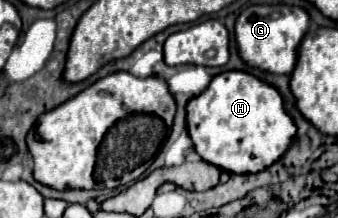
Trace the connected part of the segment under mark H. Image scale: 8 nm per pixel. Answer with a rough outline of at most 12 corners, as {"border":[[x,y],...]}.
{"border":[[220,73],[186,105],[196,153],[264,171],[296,135],[280,93]]}

